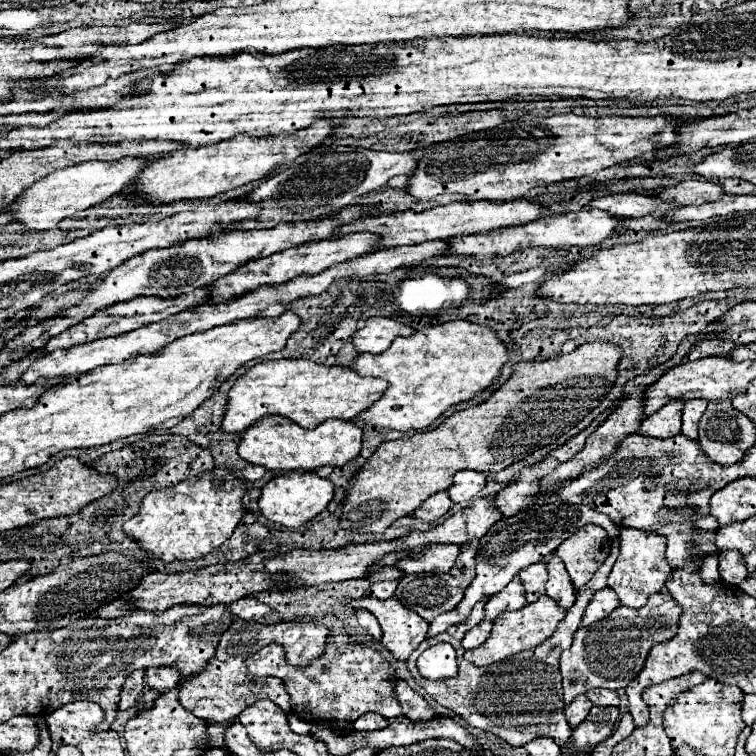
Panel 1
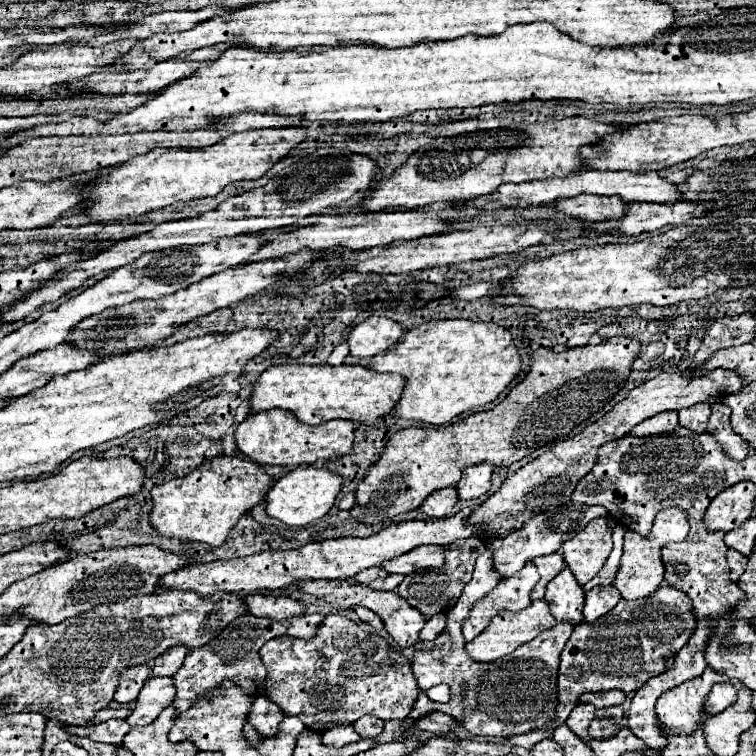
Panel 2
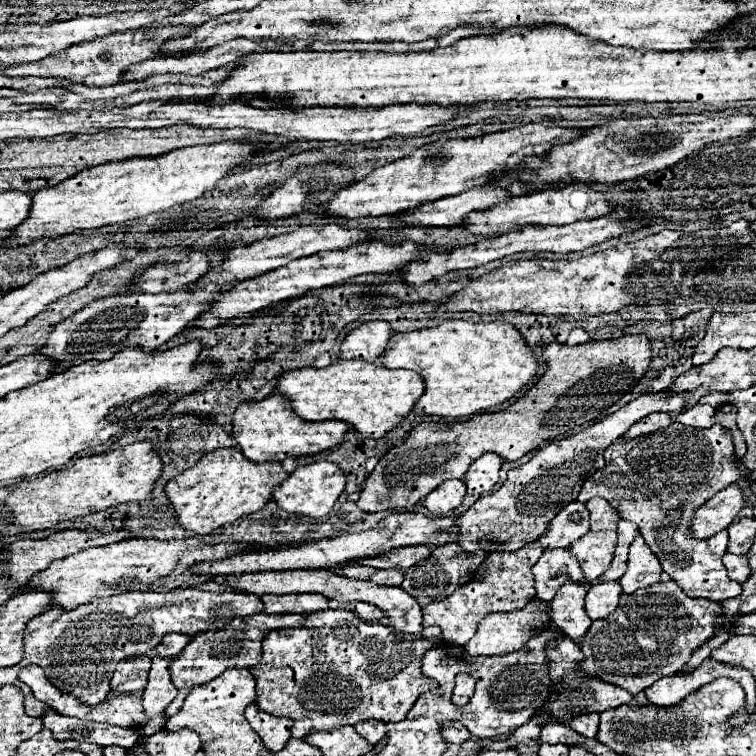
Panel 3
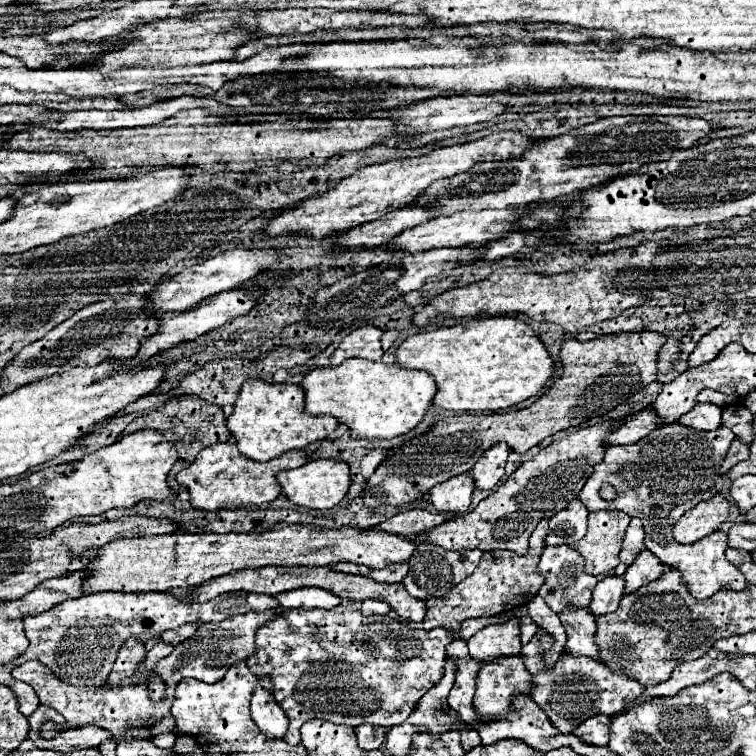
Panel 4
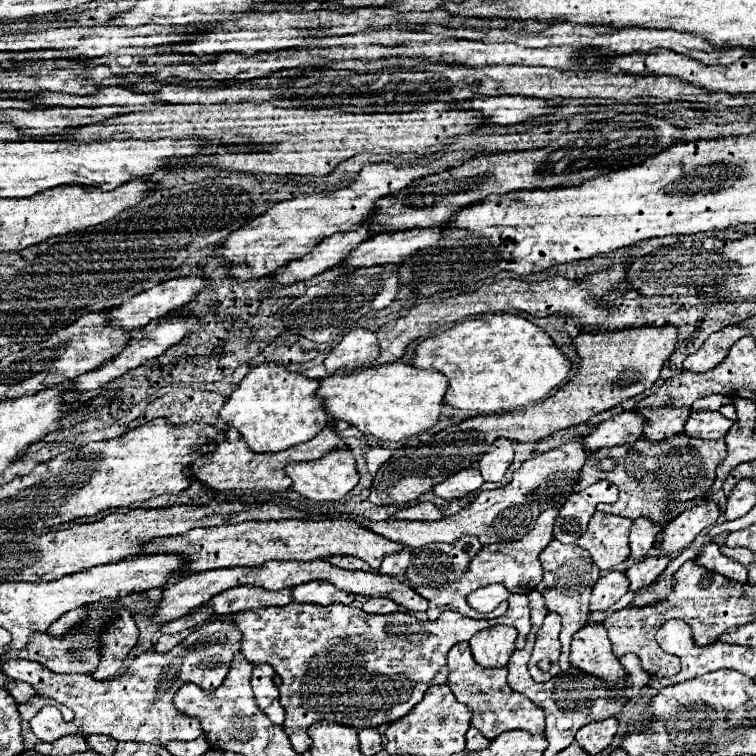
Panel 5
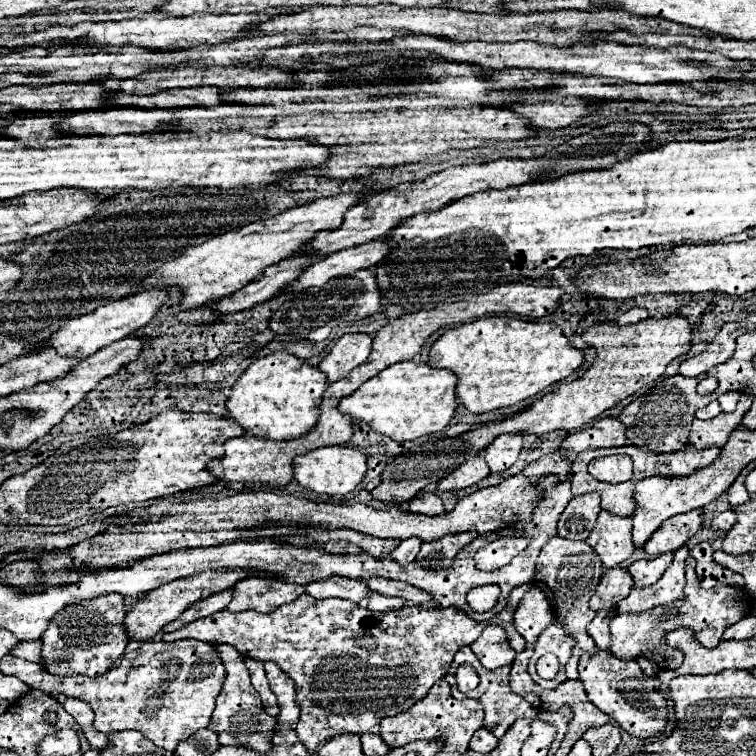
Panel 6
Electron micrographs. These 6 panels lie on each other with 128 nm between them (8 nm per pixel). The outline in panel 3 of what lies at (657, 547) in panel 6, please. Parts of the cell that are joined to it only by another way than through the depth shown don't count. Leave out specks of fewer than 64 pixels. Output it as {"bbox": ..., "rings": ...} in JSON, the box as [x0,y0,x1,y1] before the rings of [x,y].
{"bbox":[690,484,744,540],"rings":[[[736,484],[720,490],[716,496],[712,496],[706,504],[702,504],[690,524],[690,536],[702,540],[710,538],[720,530],[726,530],[744,508],[744,494],[742,488]]]}

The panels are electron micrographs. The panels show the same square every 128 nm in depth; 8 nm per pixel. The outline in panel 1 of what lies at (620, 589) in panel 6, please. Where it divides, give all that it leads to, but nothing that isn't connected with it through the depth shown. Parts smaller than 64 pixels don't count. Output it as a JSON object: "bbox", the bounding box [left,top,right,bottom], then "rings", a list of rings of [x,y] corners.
{"bbox":[582,588,620,626],"rings":[[[612,588],[598,590],[594,594],[594,598],[590,600],[590,604],[586,606],[586,612],[584,612],[584,618],[582,618],[582,626],[590,626],[592,622],[606,618],[618,604],[620,604],[620,600],[618,600],[618,596],[616,596],[616,592]]]}

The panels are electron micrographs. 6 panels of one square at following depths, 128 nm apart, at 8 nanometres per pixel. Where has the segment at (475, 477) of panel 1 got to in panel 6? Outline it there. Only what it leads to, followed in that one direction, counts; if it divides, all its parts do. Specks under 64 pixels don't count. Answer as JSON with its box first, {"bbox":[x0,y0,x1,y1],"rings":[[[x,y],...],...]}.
{"bbox":[484,434,522,472],"rings":[[[500,434],[494,442],[490,442],[484,450],[484,460],[492,472],[508,470],[522,450],[522,434]]]}

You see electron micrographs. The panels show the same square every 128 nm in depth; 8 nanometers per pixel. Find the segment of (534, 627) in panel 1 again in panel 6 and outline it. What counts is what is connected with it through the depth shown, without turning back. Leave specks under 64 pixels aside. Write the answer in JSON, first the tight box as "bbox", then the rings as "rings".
{"bbox":[470,626,516,670],"rings":[[[486,626],[480,638],[470,648],[488,670],[500,668],[504,664],[512,664],[516,656],[516,652],[506,642],[504,628],[500,626]]]}

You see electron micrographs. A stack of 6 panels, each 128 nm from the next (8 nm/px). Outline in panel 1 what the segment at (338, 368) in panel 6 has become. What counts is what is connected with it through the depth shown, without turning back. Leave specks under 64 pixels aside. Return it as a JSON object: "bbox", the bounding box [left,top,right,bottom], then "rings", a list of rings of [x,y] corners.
{"bbox":[352,318,414,354],"rings":[[[368,318],[366,326],[354,332],[352,344],[360,354],[364,354],[364,352],[380,354],[394,342],[394,338],[412,336],[412,334],[414,334],[414,328],[410,328],[410,326],[406,326],[406,324],[398,322],[398,320],[392,320],[392,318]]]}

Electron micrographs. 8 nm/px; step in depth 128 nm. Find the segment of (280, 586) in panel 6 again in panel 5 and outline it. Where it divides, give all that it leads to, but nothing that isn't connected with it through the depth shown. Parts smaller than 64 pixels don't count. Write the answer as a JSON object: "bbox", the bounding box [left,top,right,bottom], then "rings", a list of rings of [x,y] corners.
{"bbox":[208,586,292,614],"rings":[[[236,586],[232,590],[224,590],[222,594],[214,596],[208,604],[214,606],[214,614],[236,614],[242,610],[252,610],[252,608],[268,608],[268,606],[286,606],[292,602],[292,592],[290,588],[270,592],[264,588],[256,586]]]}

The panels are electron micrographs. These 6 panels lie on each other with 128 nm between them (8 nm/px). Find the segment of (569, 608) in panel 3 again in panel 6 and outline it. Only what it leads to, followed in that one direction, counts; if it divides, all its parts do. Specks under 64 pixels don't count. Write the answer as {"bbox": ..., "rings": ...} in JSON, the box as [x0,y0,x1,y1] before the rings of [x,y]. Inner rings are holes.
{"bbox":[580,650,668,738],"rings":[[[598,650],[596,656],[582,656],[580,664],[580,680],[586,688],[588,700],[602,710],[604,714],[612,716],[622,730],[626,730],[630,736],[636,738],[652,738],[652,736],[660,736],[666,730],[666,722],[668,722],[668,708],[666,708],[666,696],[656,688],[656,680],[650,676],[644,676],[644,672],[640,670],[638,662],[630,662],[630,660],[620,660],[604,650]],[[628,680],[646,680],[646,694],[636,688],[626,686]]]}

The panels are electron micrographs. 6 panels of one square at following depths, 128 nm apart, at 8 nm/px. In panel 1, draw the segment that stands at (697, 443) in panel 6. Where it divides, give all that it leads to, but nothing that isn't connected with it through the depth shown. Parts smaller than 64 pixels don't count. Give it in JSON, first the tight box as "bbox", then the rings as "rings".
{"bbox":[682,400,706,440],"rings":[[[688,400],[688,404],[684,404],[682,410],[682,434],[696,440],[698,436],[698,420],[700,414],[704,414],[706,408],[706,400]]]}

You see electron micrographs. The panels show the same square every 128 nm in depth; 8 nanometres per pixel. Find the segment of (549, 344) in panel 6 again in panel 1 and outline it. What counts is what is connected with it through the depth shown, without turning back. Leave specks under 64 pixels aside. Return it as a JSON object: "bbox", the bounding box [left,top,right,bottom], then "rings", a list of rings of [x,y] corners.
{"bbox":[352,320,508,432],"rings":[[[452,320],[452,322],[438,324],[438,326],[416,330],[410,338],[396,338],[392,342],[392,346],[382,354],[360,354],[354,360],[352,368],[360,376],[376,376],[376,378],[384,378],[384,380],[390,382],[384,396],[372,408],[364,410],[360,416],[366,424],[392,428],[392,430],[402,430],[402,432],[412,430],[412,428],[414,430],[428,428],[450,406],[456,406],[460,402],[468,402],[476,394],[488,390],[500,378],[502,366],[506,362],[508,362],[506,346],[496,336],[496,332],[492,328],[478,326],[478,324],[472,324],[472,322],[466,322],[466,320]]]}

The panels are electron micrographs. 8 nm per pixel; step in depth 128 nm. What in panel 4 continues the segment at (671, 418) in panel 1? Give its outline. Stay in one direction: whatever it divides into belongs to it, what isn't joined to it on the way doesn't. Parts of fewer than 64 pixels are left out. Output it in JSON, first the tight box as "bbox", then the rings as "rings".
{"bbox":[604,408,658,444],"rings":[[[644,408],[632,414],[632,418],[628,418],[622,426],[618,426],[618,430],[610,432],[604,440],[606,444],[634,444],[642,440],[646,434],[650,434],[656,426],[658,426],[656,412],[652,408]]]}

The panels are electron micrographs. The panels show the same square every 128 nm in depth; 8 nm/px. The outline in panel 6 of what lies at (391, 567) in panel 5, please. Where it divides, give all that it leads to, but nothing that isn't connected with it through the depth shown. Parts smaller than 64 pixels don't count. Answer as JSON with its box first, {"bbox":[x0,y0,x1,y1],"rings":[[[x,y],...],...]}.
{"bbox":[392,536,422,564],"rings":[[[412,536],[410,540],[404,540],[400,542],[400,546],[392,552],[392,558],[398,562],[398,564],[410,564],[416,560],[418,552],[420,552],[420,546],[422,546],[422,540]]]}

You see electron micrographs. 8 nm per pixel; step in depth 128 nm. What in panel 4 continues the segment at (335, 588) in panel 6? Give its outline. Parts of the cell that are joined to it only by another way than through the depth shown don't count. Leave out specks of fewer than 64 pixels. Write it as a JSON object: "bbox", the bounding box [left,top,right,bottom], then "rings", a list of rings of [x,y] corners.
{"bbox":[276,588,344,610],"rings":[[[296,588],[296,590],[288,590],[276,596],[280,600],[282,608],[298,608],[298,610],[310,610],[310,608],[336,608],[340,606],[344,600],[340,596],[334,596],[328,590],[322,588]]]}

